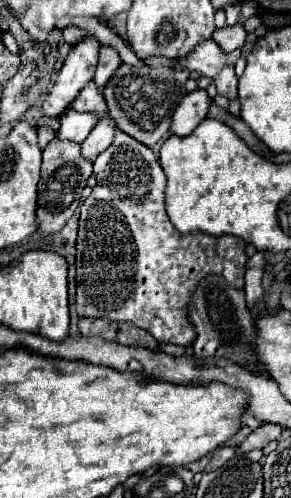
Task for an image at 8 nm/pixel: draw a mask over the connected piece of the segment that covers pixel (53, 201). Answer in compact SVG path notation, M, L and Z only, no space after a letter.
M51 140L49 146L43 150L43 166L41 166L41 180L37 186L37 232L43 236L55 234L63 230L69 222L77 206L81 204L81 192L85 188L85 180L91 176L91 162L81 156L81 146L73 142Z

